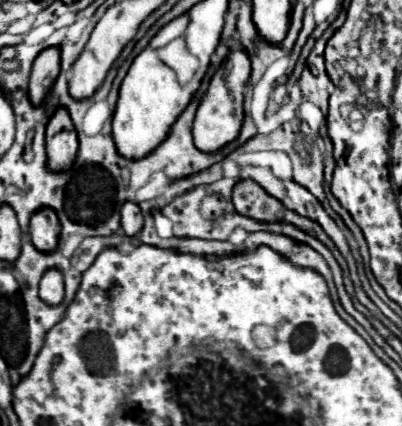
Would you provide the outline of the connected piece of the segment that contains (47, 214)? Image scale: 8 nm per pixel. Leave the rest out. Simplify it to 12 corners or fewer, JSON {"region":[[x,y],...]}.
{"region":[[52,208],[30,218],[30,240],[42,252],[58,246],[60,222]]}

